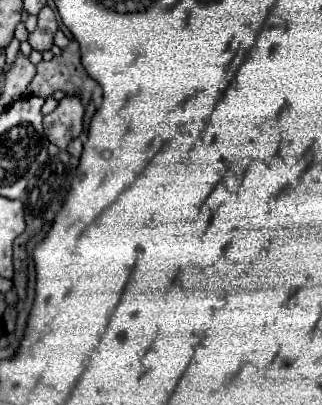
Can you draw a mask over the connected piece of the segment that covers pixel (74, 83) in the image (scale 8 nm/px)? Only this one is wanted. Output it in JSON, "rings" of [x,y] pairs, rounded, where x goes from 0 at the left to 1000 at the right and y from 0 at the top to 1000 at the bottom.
{"rings":[[[217,101],[186,141],[124,151],[112,170],[118,180],[87,210],[87,235],[118,235],[143,244],[168,225],[199,225],[205,235],[242,235],[261,254],[273,254],[286,225],[304,210],[292,195],[273,190],[255,165],[236,101]]]}

